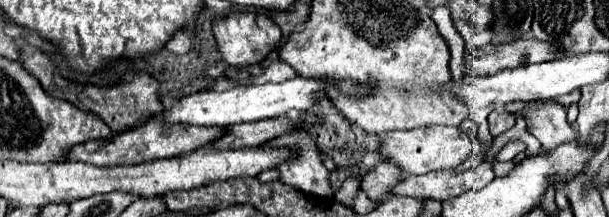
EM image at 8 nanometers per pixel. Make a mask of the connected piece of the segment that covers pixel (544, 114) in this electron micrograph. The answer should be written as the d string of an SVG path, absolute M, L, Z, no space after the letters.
M547 101L545 105L539 105L539 107L533 107L531 103L527 103L527 109L523 111L527 117L527 125L531 133L541 141L543 151L555 149L555 145L563 141L577 139L575 131L567 123L565 111L567 109L563 105L555 105L553 101Z

